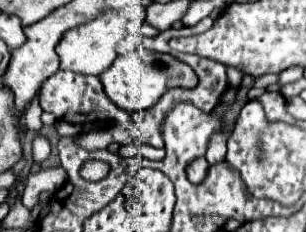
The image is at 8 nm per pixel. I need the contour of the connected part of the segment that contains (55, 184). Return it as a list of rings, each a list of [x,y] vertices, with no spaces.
[[[47,167],[37,173],[29,173],[27,177],[27,187],[23,193],[23,205],[27,209],[33,209],[39,203],[39,193],[41,191],[51,191],[55,193],[67,179],[67,171],[63,167]]]

